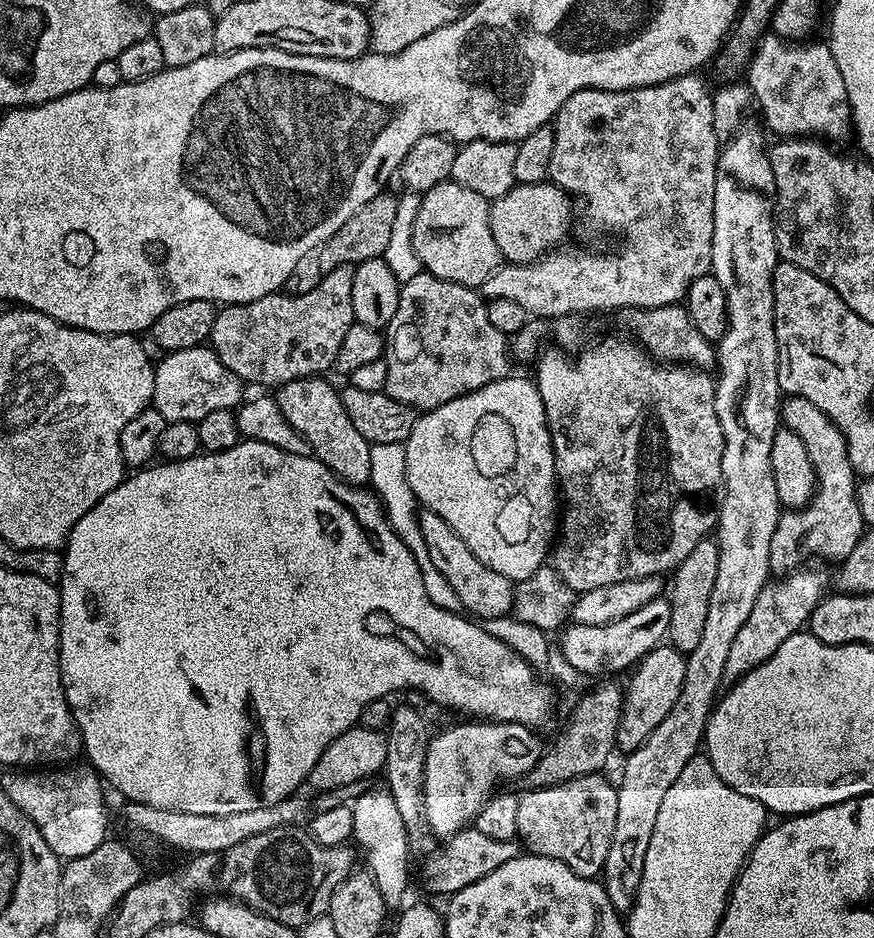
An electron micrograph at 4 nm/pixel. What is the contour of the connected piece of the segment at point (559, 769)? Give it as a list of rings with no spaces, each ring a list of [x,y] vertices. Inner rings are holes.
[[[600,684],[592,688],[572,708],[564,729],[556,736],[553,748],[545,747],[540,761],[528,771],[527,787],[546,788],[550,784],[561,784],[579,776],[591,776],[601,771],[600,767],[611,758],[616,748],[616,731],[620,712],[624,708],[626,692],[616,684]]]

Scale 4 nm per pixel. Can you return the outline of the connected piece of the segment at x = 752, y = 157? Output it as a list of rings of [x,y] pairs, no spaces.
[[[751,126],[741,128],[721,147],[714,182],[711,275],[715,276],[722,286],[726,309],[726,327],[716,348],[716,364],[718,369],[720,368],[720,377],[717,375],[714,380],[718,422],[722,422],[724,439],[722,450],[724,486],[714,529],[714,539],[718,546],[718,578],[714,578],[714,591],[710,593],[710,611],[706,614],[706,627],[702,630],[702,639],[686,656],[686,678],[682,678],[682,690],[678,694],[678,702],[674,702],[670,714],[662,718],[658,730],[654,730],[654,734],[650,734],[650,738],[646,738],[646,742],[638,746],[638,750],[627,753],[625,760],[628,761],[624,764],[624,773],[621,774],[620,784],[618,783],[616,788],[618,822],[614,822],[614,838],[610,842],[610,854],[606,854],[602,883],[610,902],[621,914],[631,912],[634,906],[634,898],[638,894],[638,882],[642,882],[642,870],[646,866],[646,849],[649,848],[650,837],[654,834],[654,821],[658,818],[658,809],[662,807],[662,797],[666,794],[666,790],[670,790],[670,786],[674,786],[674,778],[682,774],[686,762],[690,762],[690,758],[697,755],[701,747],[708,715],[711,714],[718,699],[720,684],[725,683],[724,671],[726,658],[730,658],[730,646],[738,635],[738,630],[742,630],[746,618],[750,618],[750,610],[754,610],[758,594],[770,579],[768,570],[770,538],[774,538],[774,530],[782,524],[780,520],[782,505],[778,498],[778,490],[774,486],[770,458],[770,446],[774,446],[774,434],[782,424],[782,393],[778,382],[778,342],[774,334],[774,286],[772,285],[774,270],[778,263],[774,215],[776,183],[772,164],[768,160],[769,149],[766,144],[764,148],[765,133],[757,128]]]

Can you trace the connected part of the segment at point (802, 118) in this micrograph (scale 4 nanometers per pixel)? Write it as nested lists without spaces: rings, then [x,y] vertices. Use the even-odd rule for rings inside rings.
[[[773,32],[765,33],[746,65],[745,83],[750,86],[758,104],[761,104],[763,127],[769,133],[777,132],[780,138],[801,136],[836,142],[832,140],[842,139],[847,132],[849,135],[852,118],[852,108],[845,102],[842,74],[838,74],[836,64],[829,63],[827,47],[800,47],[804,46],[783,41]]]

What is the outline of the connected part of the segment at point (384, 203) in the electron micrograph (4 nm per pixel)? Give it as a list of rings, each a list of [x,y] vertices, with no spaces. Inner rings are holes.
[[[381,194],[370,198],[366,206],[354,210],[342,226],[326,242],[318,242],[311,250],[306,250],[302,258],[298,258],[298,266],[294,266],[292,276],[286,285],[287,291],[291,295],[306,294],[330,274],[330,270],[338,270],[338,266],[358,265],[366,262],[370,258],[381,258],[384,255],[387,244],[390,242],[390,233],[394,226],[394,214],[398,210],[396,205],[397,197],[392,194]]]

